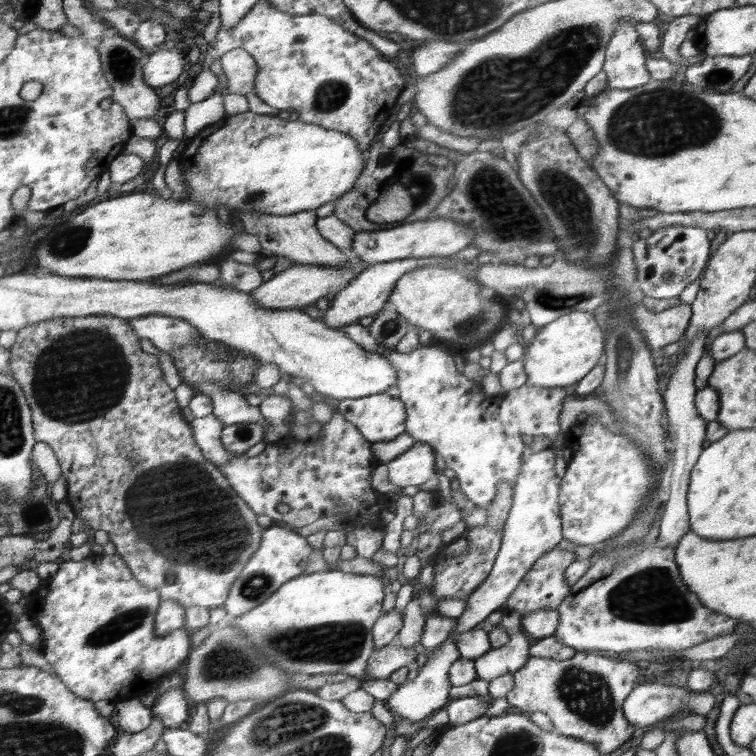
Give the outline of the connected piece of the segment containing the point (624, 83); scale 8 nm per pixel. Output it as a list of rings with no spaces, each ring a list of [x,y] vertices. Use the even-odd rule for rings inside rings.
[[[620,22],[607,46],[604,72],[611,89],[633,89],[651,80],[645,67],[646,50],[638,41],[639,32],[634,24]]]

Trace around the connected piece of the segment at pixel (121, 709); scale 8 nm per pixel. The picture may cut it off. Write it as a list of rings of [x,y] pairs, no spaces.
[[[138,697],[115,701],[115,709],[122,733],[135,733],[147,729],[153,721],[150,708],[146,708]]]

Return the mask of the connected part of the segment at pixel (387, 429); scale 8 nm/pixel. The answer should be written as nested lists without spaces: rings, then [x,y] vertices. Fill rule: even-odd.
[[[387,393],[362,398],[346,398],[338,404],[337,412],[348,422],[355,423],[368,442],[392,440],[406,432],[405,403]]]

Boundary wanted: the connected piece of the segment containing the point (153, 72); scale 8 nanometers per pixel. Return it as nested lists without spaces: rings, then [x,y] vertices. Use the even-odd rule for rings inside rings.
[[[160,50],[148,57],[144,78],[148,86],[162,87],[174,82],[184,68],[184,54],[178,50]]]

